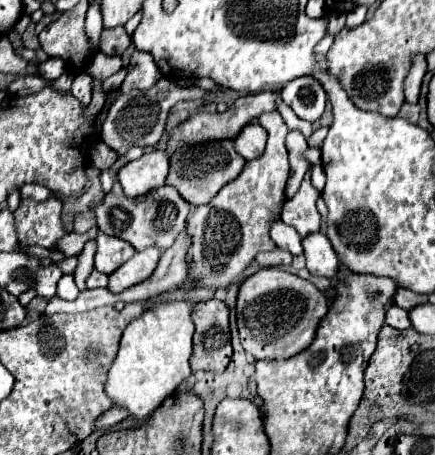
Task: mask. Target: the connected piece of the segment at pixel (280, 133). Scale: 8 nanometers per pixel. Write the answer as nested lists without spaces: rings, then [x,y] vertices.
[[[279,111],[261,113],[257,121],[269,133],[265,153],[259,159],[247,161],[233,183],[227,183],[211,203],[195,207],[187,219],[187,231],[193,241],[189,249],[189,279],[197,279],[203,287],[227,289],[257,253],[277,247],[269,237],[269,227],[279,217],[281,203],[285,201],[285,185],[289,179],[285,137],[289,129]]]

